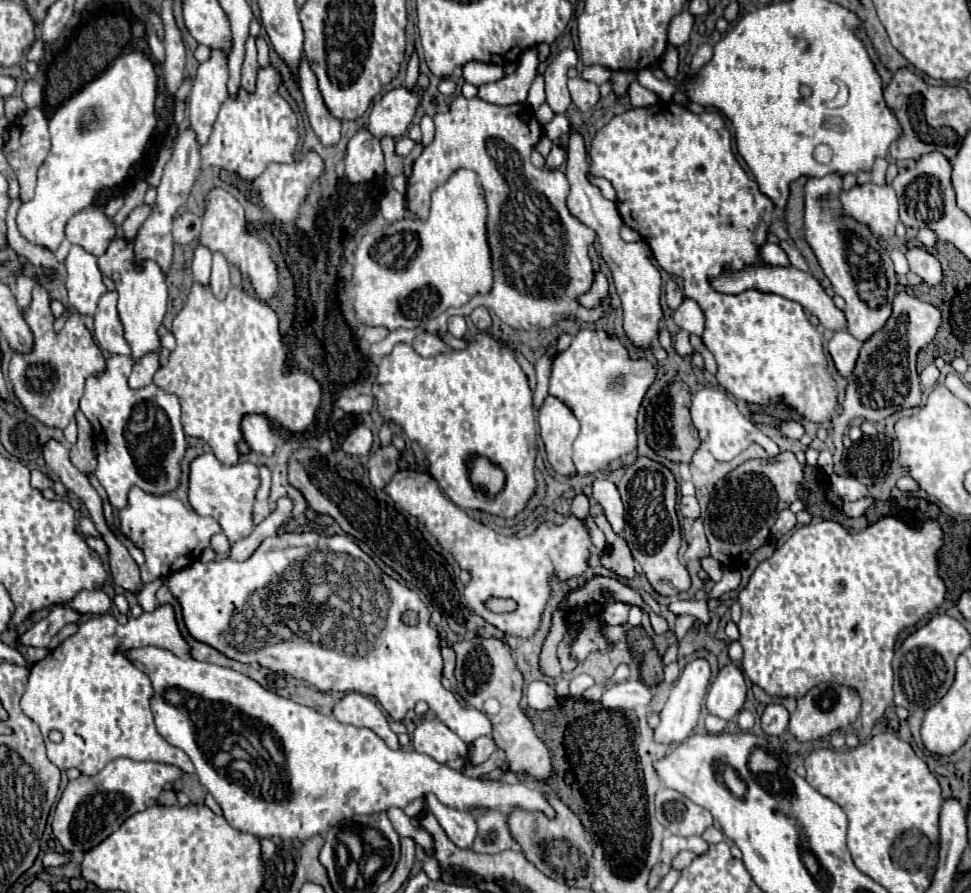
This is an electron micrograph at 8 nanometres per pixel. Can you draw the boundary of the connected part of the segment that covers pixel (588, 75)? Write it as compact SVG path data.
M586 66L584 70L582 70L582 78L584 80L588 80L588 82L594 82L594 84L604 84L604 82L608 82L610 80L610 70L608 68L604 68L604 66Z

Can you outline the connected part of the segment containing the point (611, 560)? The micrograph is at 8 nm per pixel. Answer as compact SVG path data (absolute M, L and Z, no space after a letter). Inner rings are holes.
M604 514L594 516L594 522L596 522L596 526L604 532L606 542L612 544L612 548L614 548L612 554L604 554L604 552L602 552L602 566L608 568L610 572L614 572L616 576L626 578L626 580L634 578L634 576L636 576L634 558L632 558L632 554L630 554L630 550L628 550L628 544L624 542L624 538L618 536L618 534L612 530L612 526L610 526L610 522L606 520Z

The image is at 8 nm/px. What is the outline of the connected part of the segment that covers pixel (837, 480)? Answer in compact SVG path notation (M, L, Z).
M832 474L830 476L830 482L832 482L832 490L846 502L856 502L860 498L866 498L868 496L868 488L862 486L858 480L854 478L846 478L846 476L836 476Z

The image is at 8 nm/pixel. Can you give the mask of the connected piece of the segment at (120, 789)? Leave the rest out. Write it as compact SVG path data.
M128 758L112 760L96 776L82 774L80 778L68 782L56 804L52 832L62 844L64 852L82 858L88 850L92 850L112 832L116 832L126 818L154 806L164 784L174 782L180 776L182 772L176 766L166 766L158 762L134 762Z

